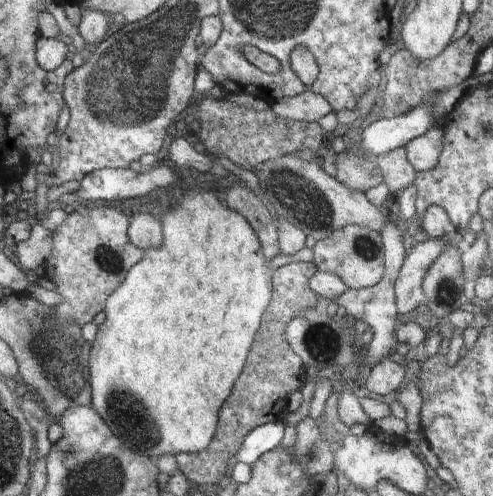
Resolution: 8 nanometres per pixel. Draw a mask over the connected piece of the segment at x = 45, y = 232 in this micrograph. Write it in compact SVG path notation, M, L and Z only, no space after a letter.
M38 218L32 227L28 240L20 241L13 245L13 260L25 272L35 270L38 266L44 266L46 260L50 260L52 254L53 231L49 230Z

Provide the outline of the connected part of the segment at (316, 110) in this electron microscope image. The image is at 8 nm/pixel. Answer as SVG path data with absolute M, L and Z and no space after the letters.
M310 87L298 96L284 97L271 104L273 111L282 118L300 122L317 122L333 112L330 103L321 94L314 94Z

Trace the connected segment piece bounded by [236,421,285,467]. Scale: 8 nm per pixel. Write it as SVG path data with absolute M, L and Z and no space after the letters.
M278 421L263 424L251 430L236 453L237 462L244 462L251 467L262 454L281 445L284 428L284 421Z

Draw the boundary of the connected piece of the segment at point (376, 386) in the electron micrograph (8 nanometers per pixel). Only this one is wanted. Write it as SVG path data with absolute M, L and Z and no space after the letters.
M384 359L372 367L365 384L372 394L388 396L400 388L404 378L408 377L407 373L402 364Z

